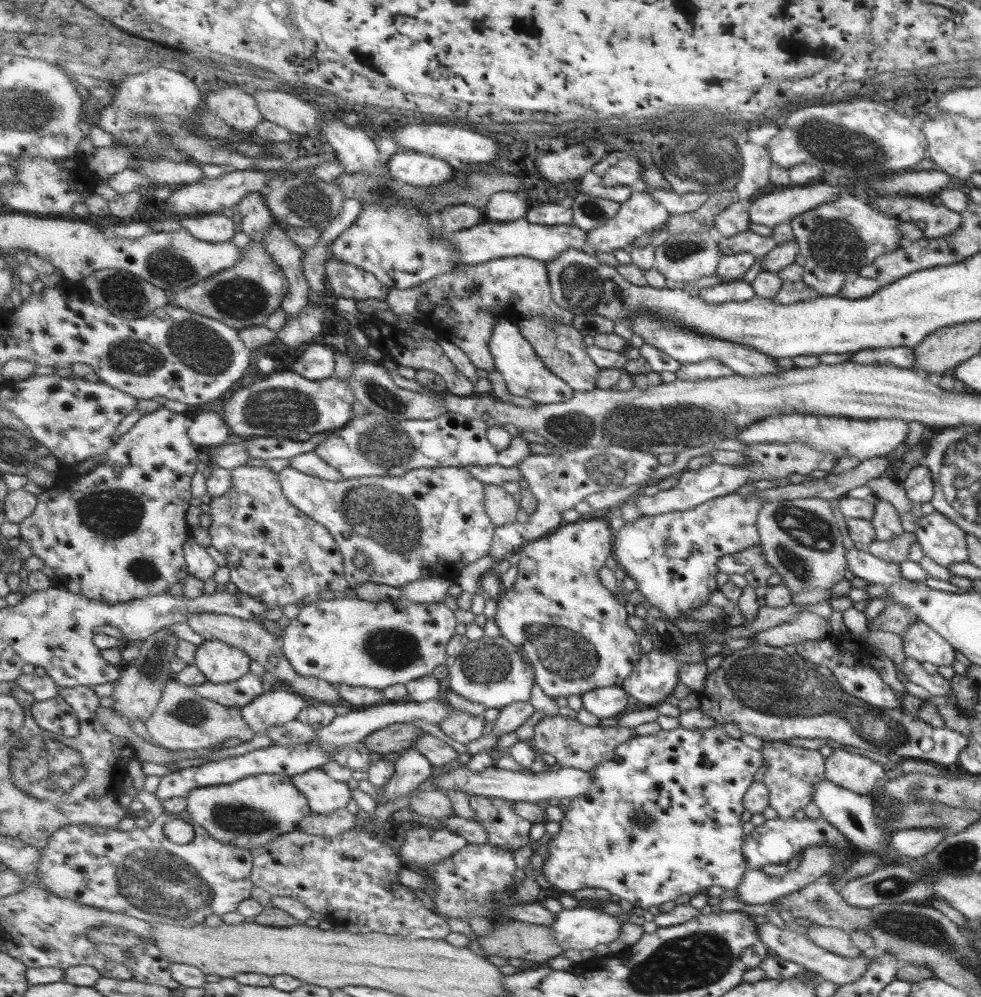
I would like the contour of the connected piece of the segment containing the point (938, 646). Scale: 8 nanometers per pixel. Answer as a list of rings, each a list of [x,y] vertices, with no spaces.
[[[920,619],[906,629],[902,646],[905,657],[919,663],[950,666],[956,661],[956,648]]]

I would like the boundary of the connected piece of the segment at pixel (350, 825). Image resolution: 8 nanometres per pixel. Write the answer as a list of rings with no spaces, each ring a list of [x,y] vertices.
[[[340,808],[334,813],[317,813],[312,811],[312,814],[305,816],[300,828],[309,833],[328,836],[330,838],[337,837],[350,829],[356,828],[358,818],[354,812],[350,812],[348,808]]]

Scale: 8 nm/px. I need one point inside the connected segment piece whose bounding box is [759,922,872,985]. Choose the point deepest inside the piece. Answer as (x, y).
(789, 944)

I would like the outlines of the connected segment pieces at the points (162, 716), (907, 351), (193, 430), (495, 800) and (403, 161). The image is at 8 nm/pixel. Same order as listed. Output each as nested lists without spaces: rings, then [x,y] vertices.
[[[176,678],[166,685],[164,692],[161,704],[146,726],[150,735],[169,750],[195,752],[203,748],[213,748],[231,738],[241,739],[244,743],[250,743],[257,738],[255,730],[244,721],[242,707],[232,707],[210,700]]]
[[[900,346],[896,348],[880,348],[880,350],[864,350],[850,353],[850,360],[856,364],[894,364],[899,368],[913,369],[914,352],[912,348]]]
[[[218,412],[200,414],[196,420],[189,422],[191,438],[198,448],[205,450],[210,446],[224,444],[232,432],[228,422]]]
[[[471,796],[471,808],[488,832],[489,844],[516,853],[532,843],[531,820],[516,811],[516,801],[498,797]]]
[[[400,150],[389,162],[390,176],[414,186],[431,187],[454,179],[453,161],[416,150]]]

